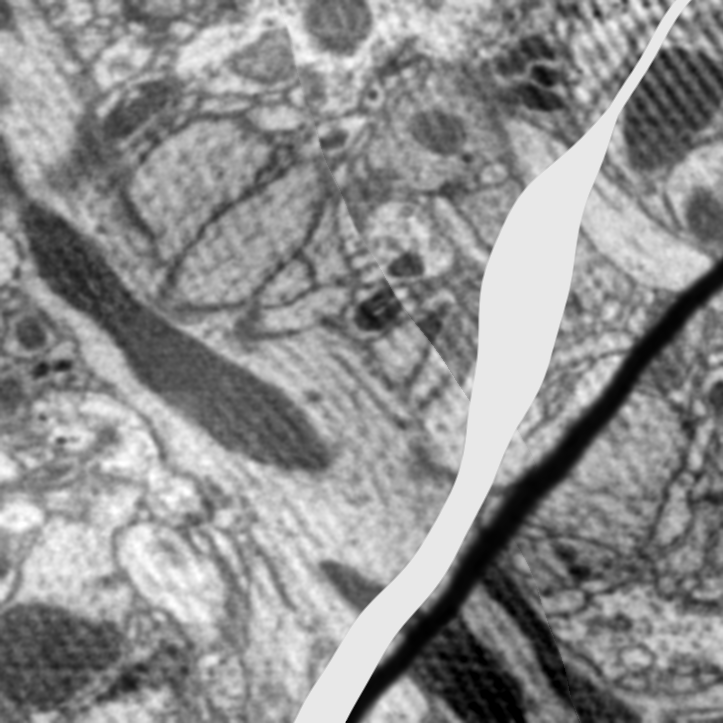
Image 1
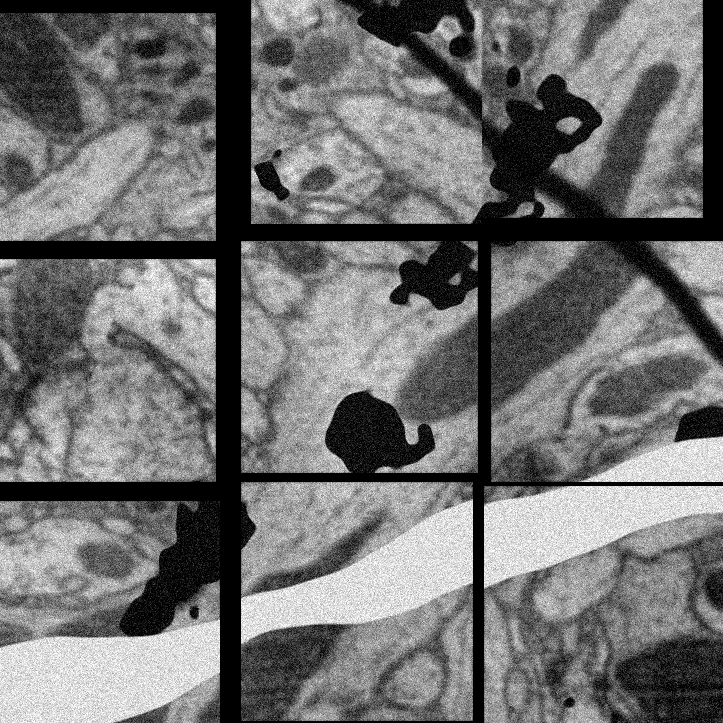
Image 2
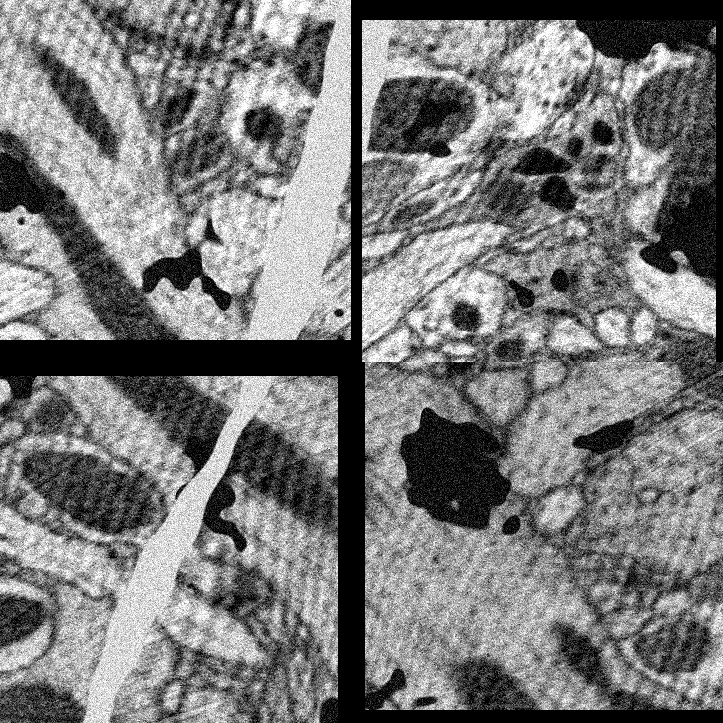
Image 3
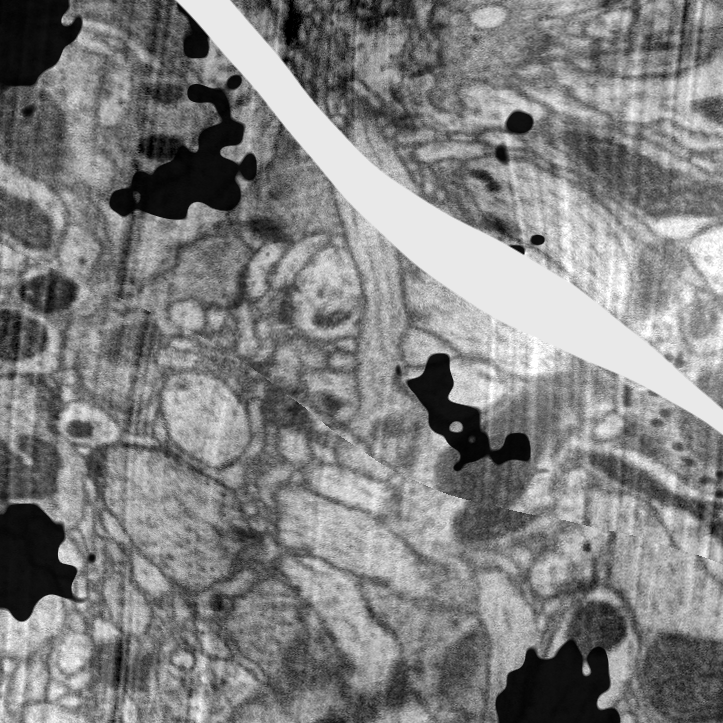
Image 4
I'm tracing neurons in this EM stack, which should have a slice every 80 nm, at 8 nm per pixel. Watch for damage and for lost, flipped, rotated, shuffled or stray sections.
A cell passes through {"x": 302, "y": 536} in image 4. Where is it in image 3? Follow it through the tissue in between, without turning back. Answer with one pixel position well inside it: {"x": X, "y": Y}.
{"x": 634, "y": 377}

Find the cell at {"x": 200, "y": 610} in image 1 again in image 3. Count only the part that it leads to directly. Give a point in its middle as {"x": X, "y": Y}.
{"x": 212, "y": 631}

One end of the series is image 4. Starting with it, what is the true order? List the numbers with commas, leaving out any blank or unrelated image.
4, 1, 2, 3

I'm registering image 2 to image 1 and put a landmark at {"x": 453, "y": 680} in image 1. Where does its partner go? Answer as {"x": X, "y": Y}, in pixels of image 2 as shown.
{"x": 253, "y": 715}

